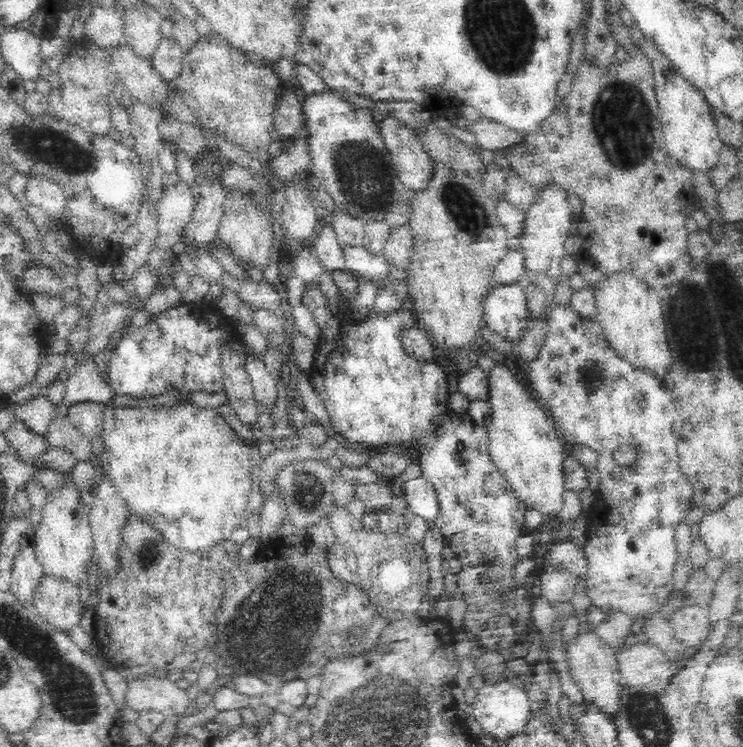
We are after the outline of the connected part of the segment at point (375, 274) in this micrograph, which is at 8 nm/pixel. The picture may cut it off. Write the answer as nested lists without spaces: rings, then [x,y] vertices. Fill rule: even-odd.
[[[363,247],[344,248],[345,270],[354,274],[356,279],[373,282],[387,281],[388,266],[384,258],[366,251]]]

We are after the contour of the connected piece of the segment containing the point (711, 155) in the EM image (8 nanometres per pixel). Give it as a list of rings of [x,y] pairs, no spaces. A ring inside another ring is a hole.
[[[636,25],[628,28],[628,32],[633,42],[639,44],[641,50],[646,53],[652,63],[656,99],[658,99],[660,108],[658,120],[667,152],[681,164],[684,170],[691,172],[691,174],[704,172],[709,175],[716,172],[719,154],[724,143],[719,138],[719,131],[708,102],[703,98],[702,93],[694,89],[694,85],[684,79],[680,73],[674,71],[670,60],[660,53],[656,45],[644,39],[642,31]]]

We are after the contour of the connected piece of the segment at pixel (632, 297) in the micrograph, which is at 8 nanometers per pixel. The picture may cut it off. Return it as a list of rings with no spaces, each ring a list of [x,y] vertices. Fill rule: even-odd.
[[[620,271],[600,280],[594,290],[594,298],[597,308],[595,319],[616,355],[635,369],[664,378],[672,366],[672,356],[666,338],[660,292],[648,288],[634,274]]]

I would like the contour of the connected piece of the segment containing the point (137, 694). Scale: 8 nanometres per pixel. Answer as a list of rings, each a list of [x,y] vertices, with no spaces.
[[[126,676],[127,689],[125,692],[125,701],[134,712],[156,711],[167,716],[172,714],[184,713],[189,706],[190,698],[182,685],[176,684],[175,677],[162,678],[140,678],[134,680],[133,677]]]

